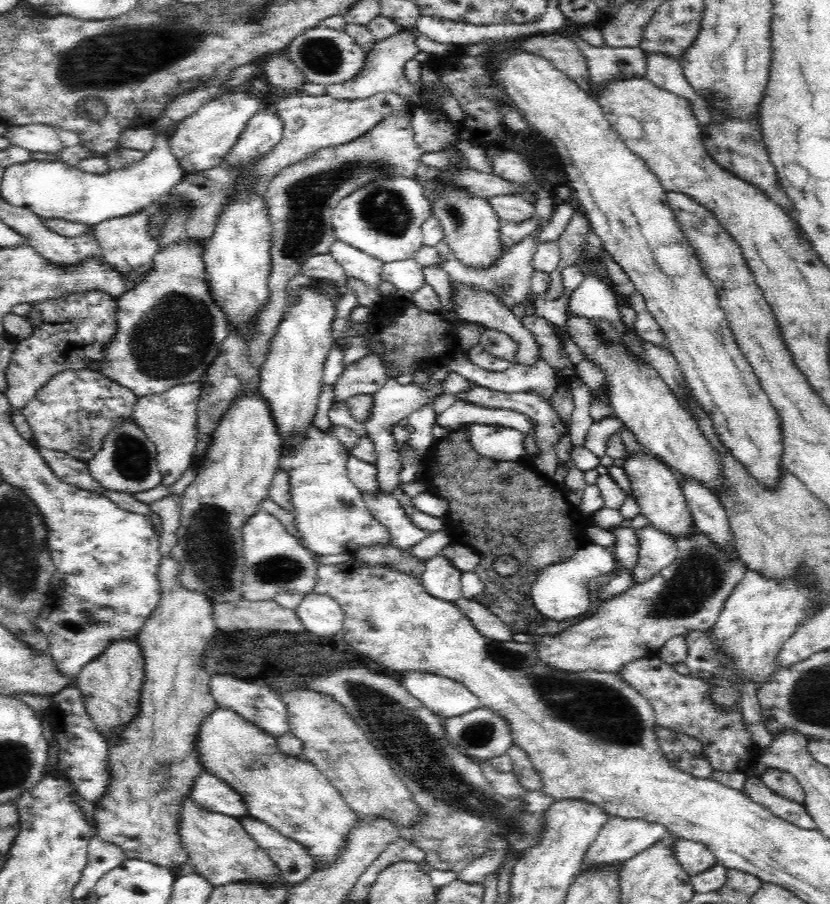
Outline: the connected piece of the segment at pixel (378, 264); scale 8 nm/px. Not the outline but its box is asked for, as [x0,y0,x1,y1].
[329,240,384,288]

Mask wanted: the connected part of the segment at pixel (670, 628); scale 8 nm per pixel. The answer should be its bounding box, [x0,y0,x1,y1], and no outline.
[536,532,746,672]

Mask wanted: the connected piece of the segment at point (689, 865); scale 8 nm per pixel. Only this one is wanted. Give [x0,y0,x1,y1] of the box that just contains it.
[669,837,717,876]

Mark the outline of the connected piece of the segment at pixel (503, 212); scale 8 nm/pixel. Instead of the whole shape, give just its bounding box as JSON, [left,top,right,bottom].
[485,194,536,222]

